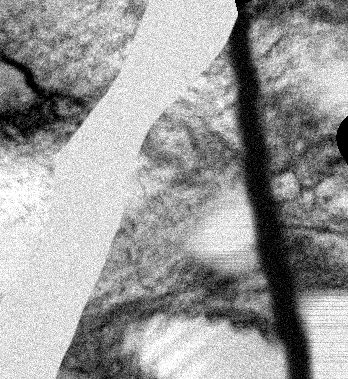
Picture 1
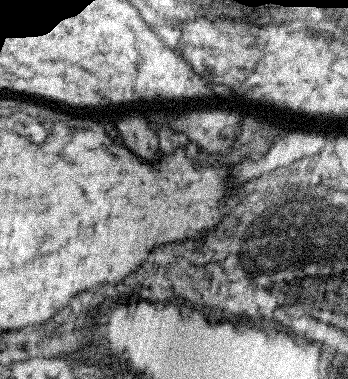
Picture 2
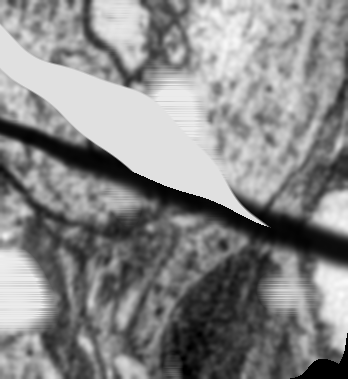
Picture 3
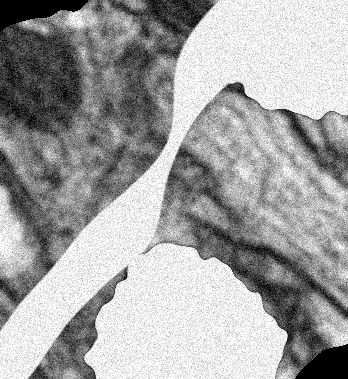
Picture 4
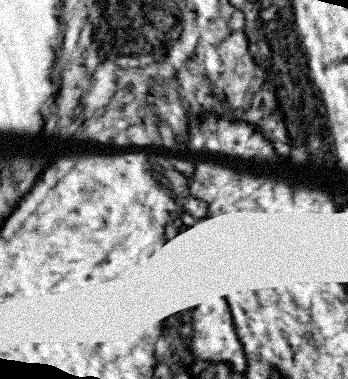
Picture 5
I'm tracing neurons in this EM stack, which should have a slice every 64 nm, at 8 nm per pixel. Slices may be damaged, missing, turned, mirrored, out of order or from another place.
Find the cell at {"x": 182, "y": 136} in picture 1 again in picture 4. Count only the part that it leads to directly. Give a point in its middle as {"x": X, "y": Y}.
{"x": 207, "y": 210}

